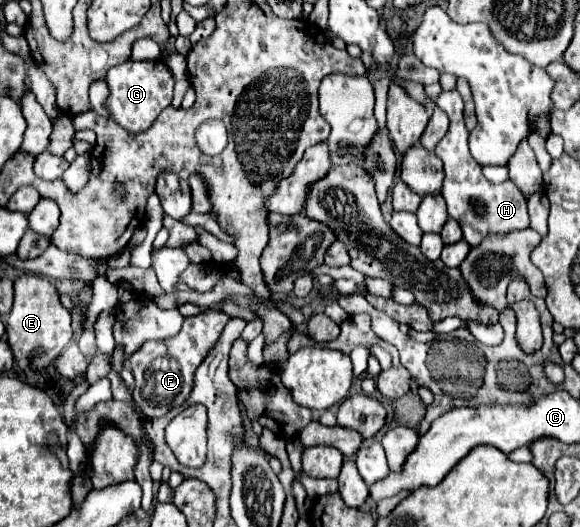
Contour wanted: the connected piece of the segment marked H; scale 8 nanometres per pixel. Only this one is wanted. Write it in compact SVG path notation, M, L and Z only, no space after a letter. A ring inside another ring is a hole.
M457 89L441 91L441 95L437 99L433 99L433 103L439 109L443 109L451 119L447 135L435 147L435 155L443 161L443 171L445 171L441 195L447 203L449 217L455 219L461 225L463 239L471 247L477 247L487 235L499 235L499 233L507 235L511 231L527 229L529 227L527 199L521 193L521 189L511 181L505 181L505 183L499 183L499 185L489 183L481 173L481 165L469 153L469 145L467 145L469 143L469 131L465 127L463 99L461 99L459 91ZM481 207L485 207L485 211L475 211L475 209L481 209Z

